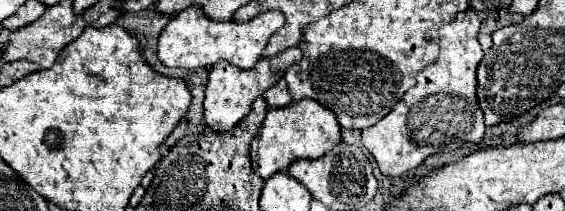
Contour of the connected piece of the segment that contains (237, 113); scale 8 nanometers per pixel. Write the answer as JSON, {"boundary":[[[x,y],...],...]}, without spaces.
{"boundary":[[[288,47],[280,51],[276,57],[262,57],[252,69],[236,69],[236,65],[228,65],[226,61],[218,61],[208,75],[206,99],[204,99],[204,121],[212,131],[230,131],[244,115],[248,115],[252,103],[276,81],[284,77],[284,71],[302,59],[300,47]]]}

